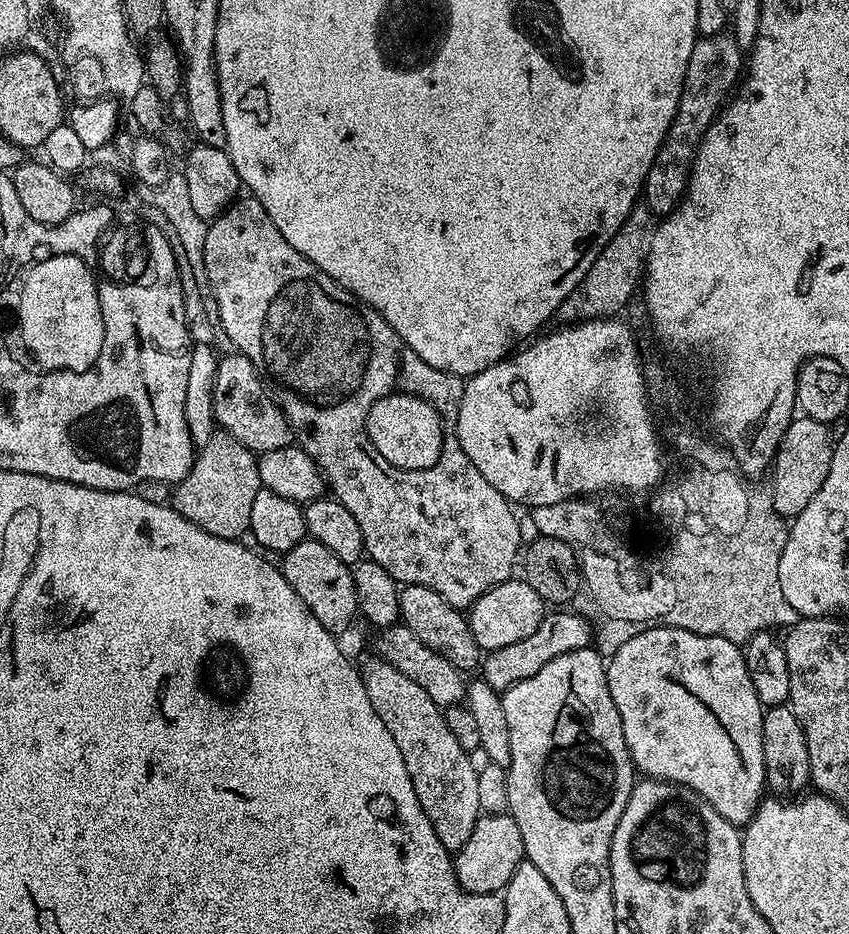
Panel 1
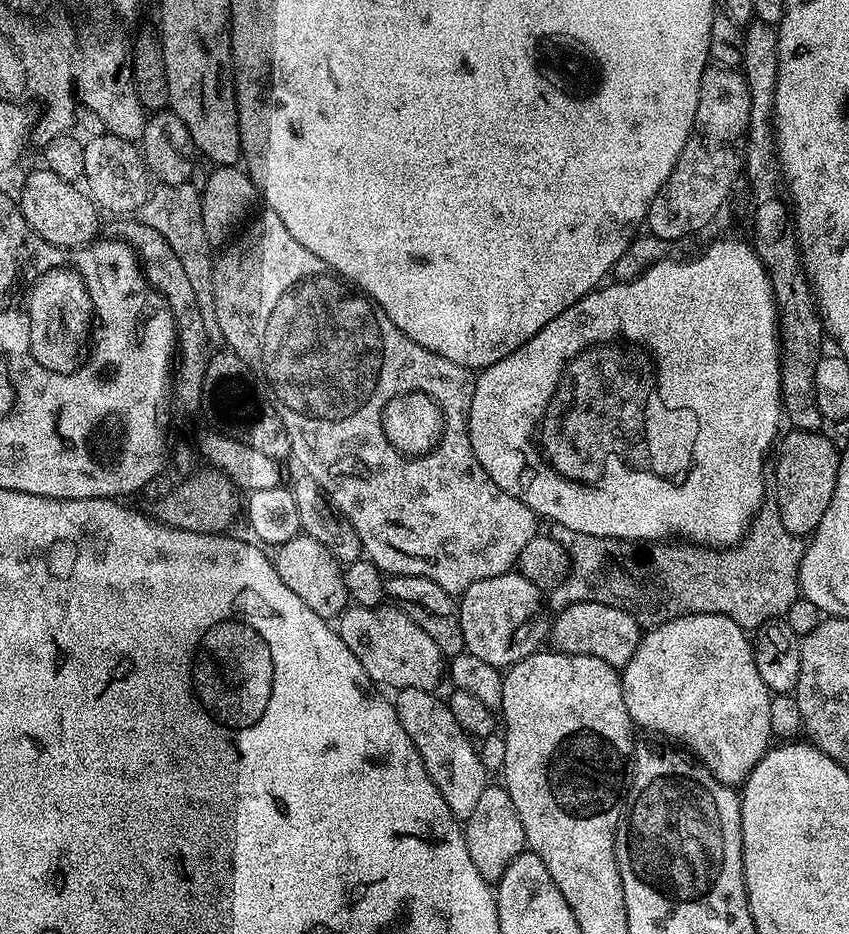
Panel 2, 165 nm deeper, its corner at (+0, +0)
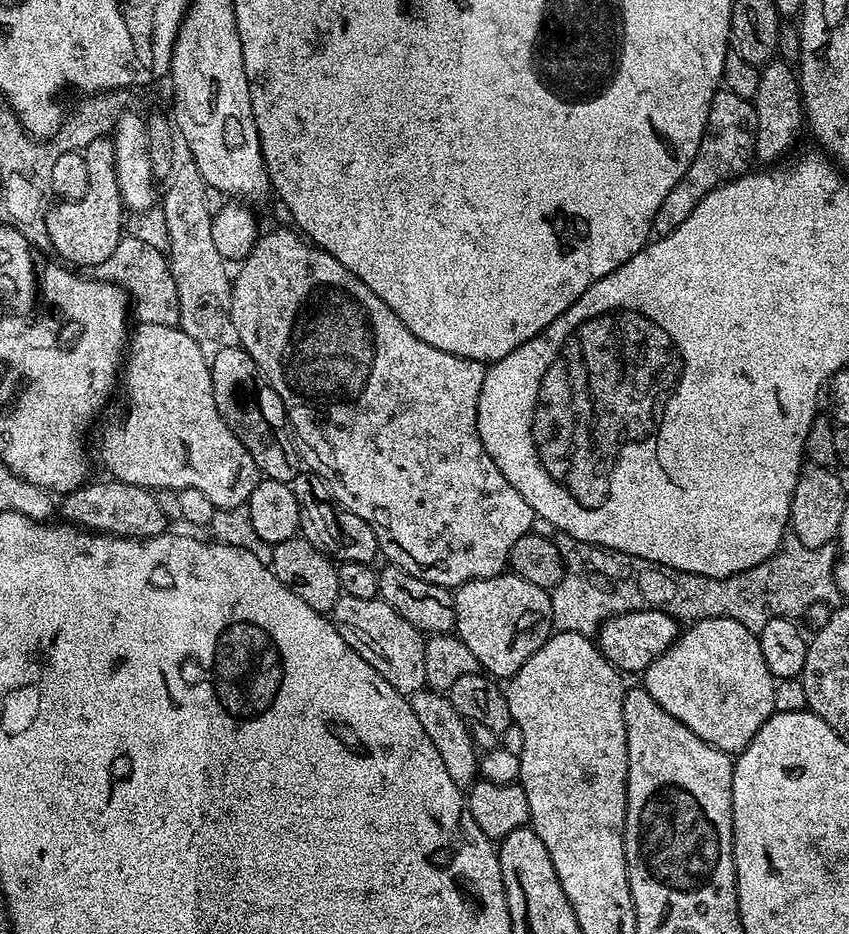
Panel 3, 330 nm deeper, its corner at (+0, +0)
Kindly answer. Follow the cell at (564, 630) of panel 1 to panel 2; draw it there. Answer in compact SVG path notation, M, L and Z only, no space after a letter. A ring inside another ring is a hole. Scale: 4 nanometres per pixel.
M578 602L572 604L566 610L562 610L551 621L550 640L553 640L555 651L566 654L578 654L579 656L589 656L590 658L602 658L611 668L623 670L634 658L634 652L640 645L642 635L642 625L630 615L626 610L618 610L614 606L606 606L602 602Z

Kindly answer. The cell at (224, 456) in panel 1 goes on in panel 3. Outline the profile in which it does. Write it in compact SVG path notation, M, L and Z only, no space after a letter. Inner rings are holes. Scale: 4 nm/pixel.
M103 478L97 484L93 482L85 483L83 488L76 488L73 492L67 493L63 497L64 505L59 505L59 515L64 516L63 519L73 526L79 526L81 529L87 530L93 534L111 534L114 536L135 536L143 538L146 536L162 536L165 535L166 517L162 506L158 506L155 495L149 489L139 488L133 484L127 484L115 478Z

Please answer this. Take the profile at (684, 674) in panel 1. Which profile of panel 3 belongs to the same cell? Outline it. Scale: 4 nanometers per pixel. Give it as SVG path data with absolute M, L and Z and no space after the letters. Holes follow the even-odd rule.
M725 616L698 620L685 628L688 629L685 632L683 629L676 641L642 673L642 687L662 710L666 710L666 714L690 726L698 738L723 752L739 754L776 711L774 686L777 679L770 666L766 666L766 658L762 658L759 635L742 626L742 622L734 622L734 618Z

